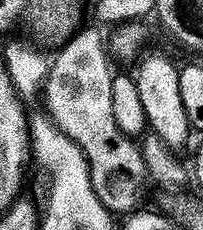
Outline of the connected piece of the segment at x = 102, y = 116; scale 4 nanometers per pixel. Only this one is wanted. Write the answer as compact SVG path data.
M82 26L59 48L62 49L55 54L54 60L52 56L48 64L44 85L44 97L46 96L45 115L54 121L54 125L65 136L72 138L74 142L81 146L90 167L92 190L96 190L96 198L100 198L104 207L111 214L133 212L143 203L142 191L145 190L146 184L148 185L148 175L141 147L136 143L135 137L125 136L122 133L120 126L116 126L116 118L112 114L112 82L116 72L115 69L110 69L112 60L108 55L107 41L96 29Z

